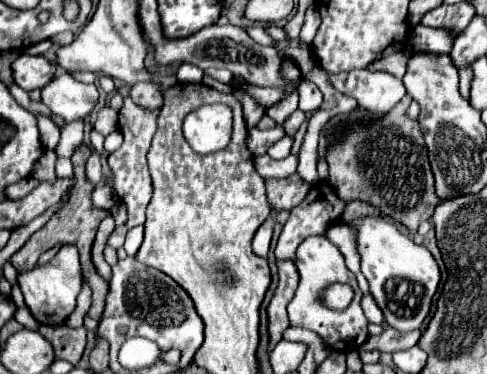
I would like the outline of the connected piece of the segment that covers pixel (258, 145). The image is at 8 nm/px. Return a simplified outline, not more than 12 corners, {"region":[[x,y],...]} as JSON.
{"region":[[280,127],[251,128],[245,146],[253,158],[267,154],[267,148],[285,134]]}

